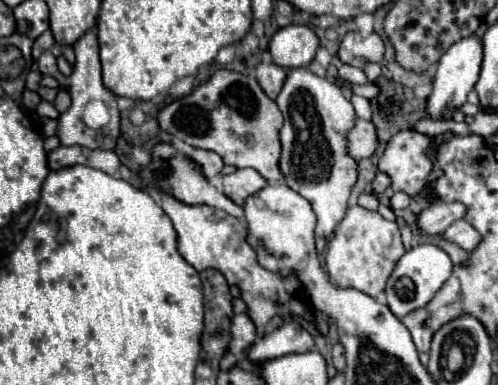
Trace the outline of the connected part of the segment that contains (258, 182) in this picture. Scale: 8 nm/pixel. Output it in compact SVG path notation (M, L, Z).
M236 169L232 175L224 175L224 195L236 205L242 205L248 195L266 187L266 179L256 169Z

